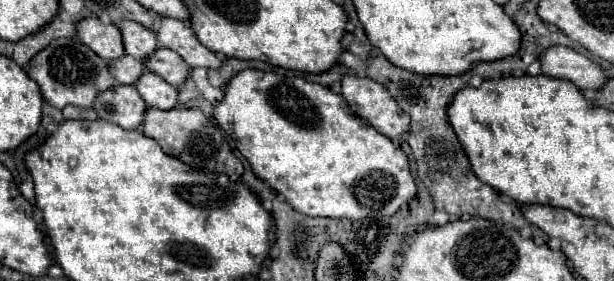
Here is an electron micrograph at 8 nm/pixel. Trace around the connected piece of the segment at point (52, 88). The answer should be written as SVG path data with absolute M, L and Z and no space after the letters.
M78 38L52 40L42 52L38 52L38 56L34 56L34 60L30 60L28 76L38 82L44 100L58 110L62 110L68 104L92 108L100 92L106 92L108 88L116 86L116 80L108 70L108 62L102 60L96 52L92 52Z

